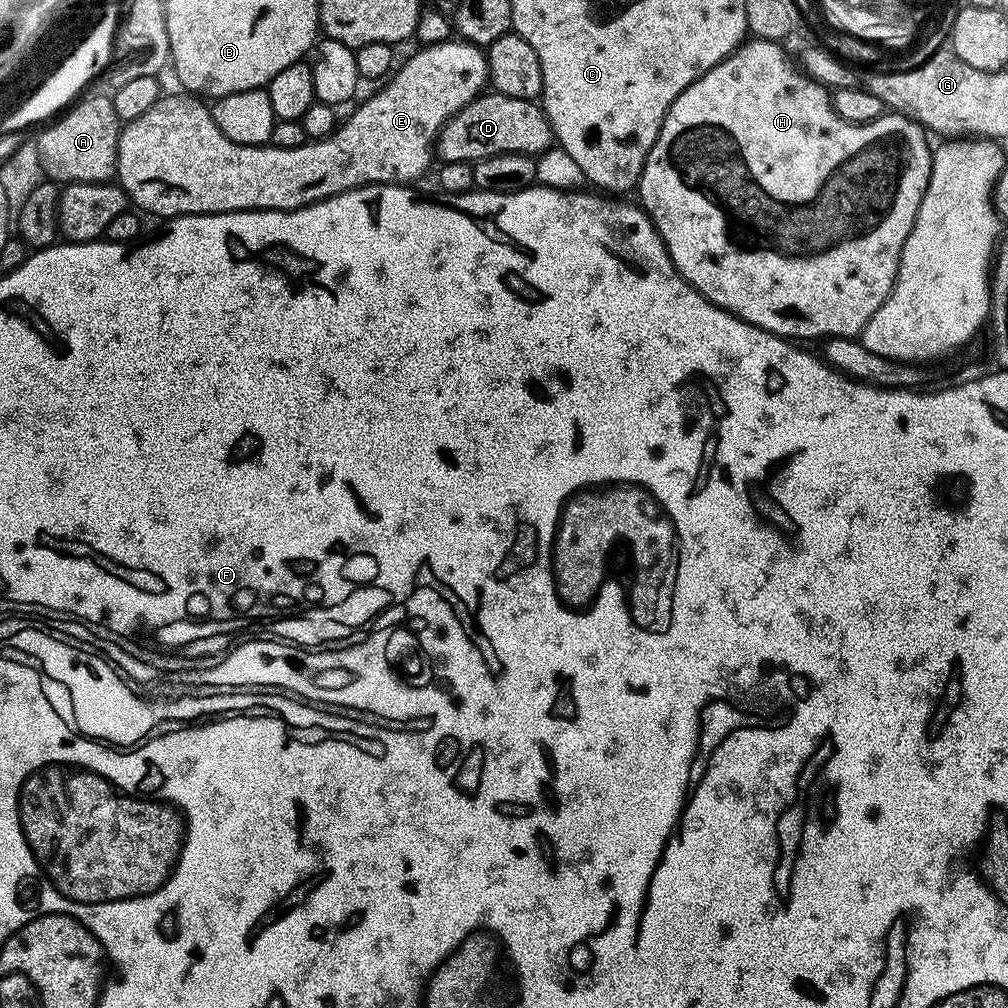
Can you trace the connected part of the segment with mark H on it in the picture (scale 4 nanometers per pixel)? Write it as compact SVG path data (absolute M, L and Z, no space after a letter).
M763 38L751 40L741 44L721 64L715 64L705 76L698 77L686 90L682 90L682 94L678 94L644 163L638 185L639 207L648 213L652 225L658 230L680 277L694 290L701 292L710 303L725 308L747 324L773 332L775 336L795 338L797 341L819 341L833 336L859 337L878 306L886 302L896 285L900 255L912 232L916 215L922 206L922 198L932 177L934 152L931 147L928 149L929 137L920 124L896 111L889 111L874 118L874 122L865 124L838 118L829 89L804 75L794 63L793 57L791 60L780 49L781 45L777 41Z

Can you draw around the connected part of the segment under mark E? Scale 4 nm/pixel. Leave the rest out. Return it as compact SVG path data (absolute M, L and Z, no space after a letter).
M449 38L437 44L425 44L417 47L417 49L417 52L414 53L401 68L399 65L399 67L391 73L387 83L380 86L385 86L385 88L378 89L369 100L362 101L345 120L343 117L342 123L335 131L332 131L323 139L309 139L307 144L298 146L294 150L278 150L271 146L261 146L259 144L246 146L245 144L230 142L230 138L226 138L226 134L222 134L222 130L218 130L209 105L205 103L203 99L197 98L192 94L179 94L180 96L161 95L160 101L154 106L150 106L150 110L146 110L146 114L142 114L142 118L129 120L120 129L118 158L116 159L116 176L118 177L118 183L120 187L127 192L129 201L131 201L141 213L153 212L154 215L160 216L159 218L202 216L213 212L254 212L257 210L291 212L293 208L305 208L307 204L317 204L320 200L348 192L352 188L361 188L367 184L411 185L413 182L416 182L412 180L418 179L428 167L430 167L429 169L433 167L432 160L434 161L436 137L440 135L442 126L447 122L448 117L458 114L458 110L462 110L462 106L466 106L475 96L481 95L488 84L488 58L483 47L469 44L468 41L459 38Z

